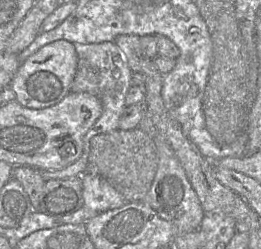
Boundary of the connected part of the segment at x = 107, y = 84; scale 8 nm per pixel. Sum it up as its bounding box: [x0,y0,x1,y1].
[41,41,133,179]

